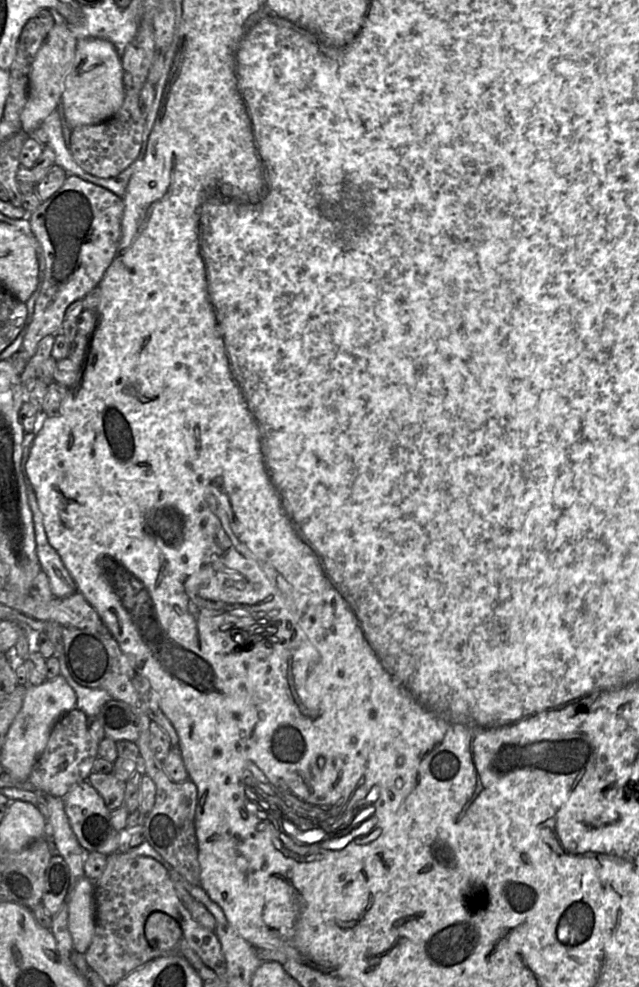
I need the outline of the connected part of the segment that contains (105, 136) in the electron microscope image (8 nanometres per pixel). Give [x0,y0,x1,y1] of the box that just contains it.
[70,90,146,178]

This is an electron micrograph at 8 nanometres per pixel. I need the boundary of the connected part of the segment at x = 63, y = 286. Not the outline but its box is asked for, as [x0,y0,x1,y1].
[19,175,123,361]

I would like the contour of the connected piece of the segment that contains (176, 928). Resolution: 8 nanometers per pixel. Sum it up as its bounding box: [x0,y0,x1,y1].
[144,912,181,951]

